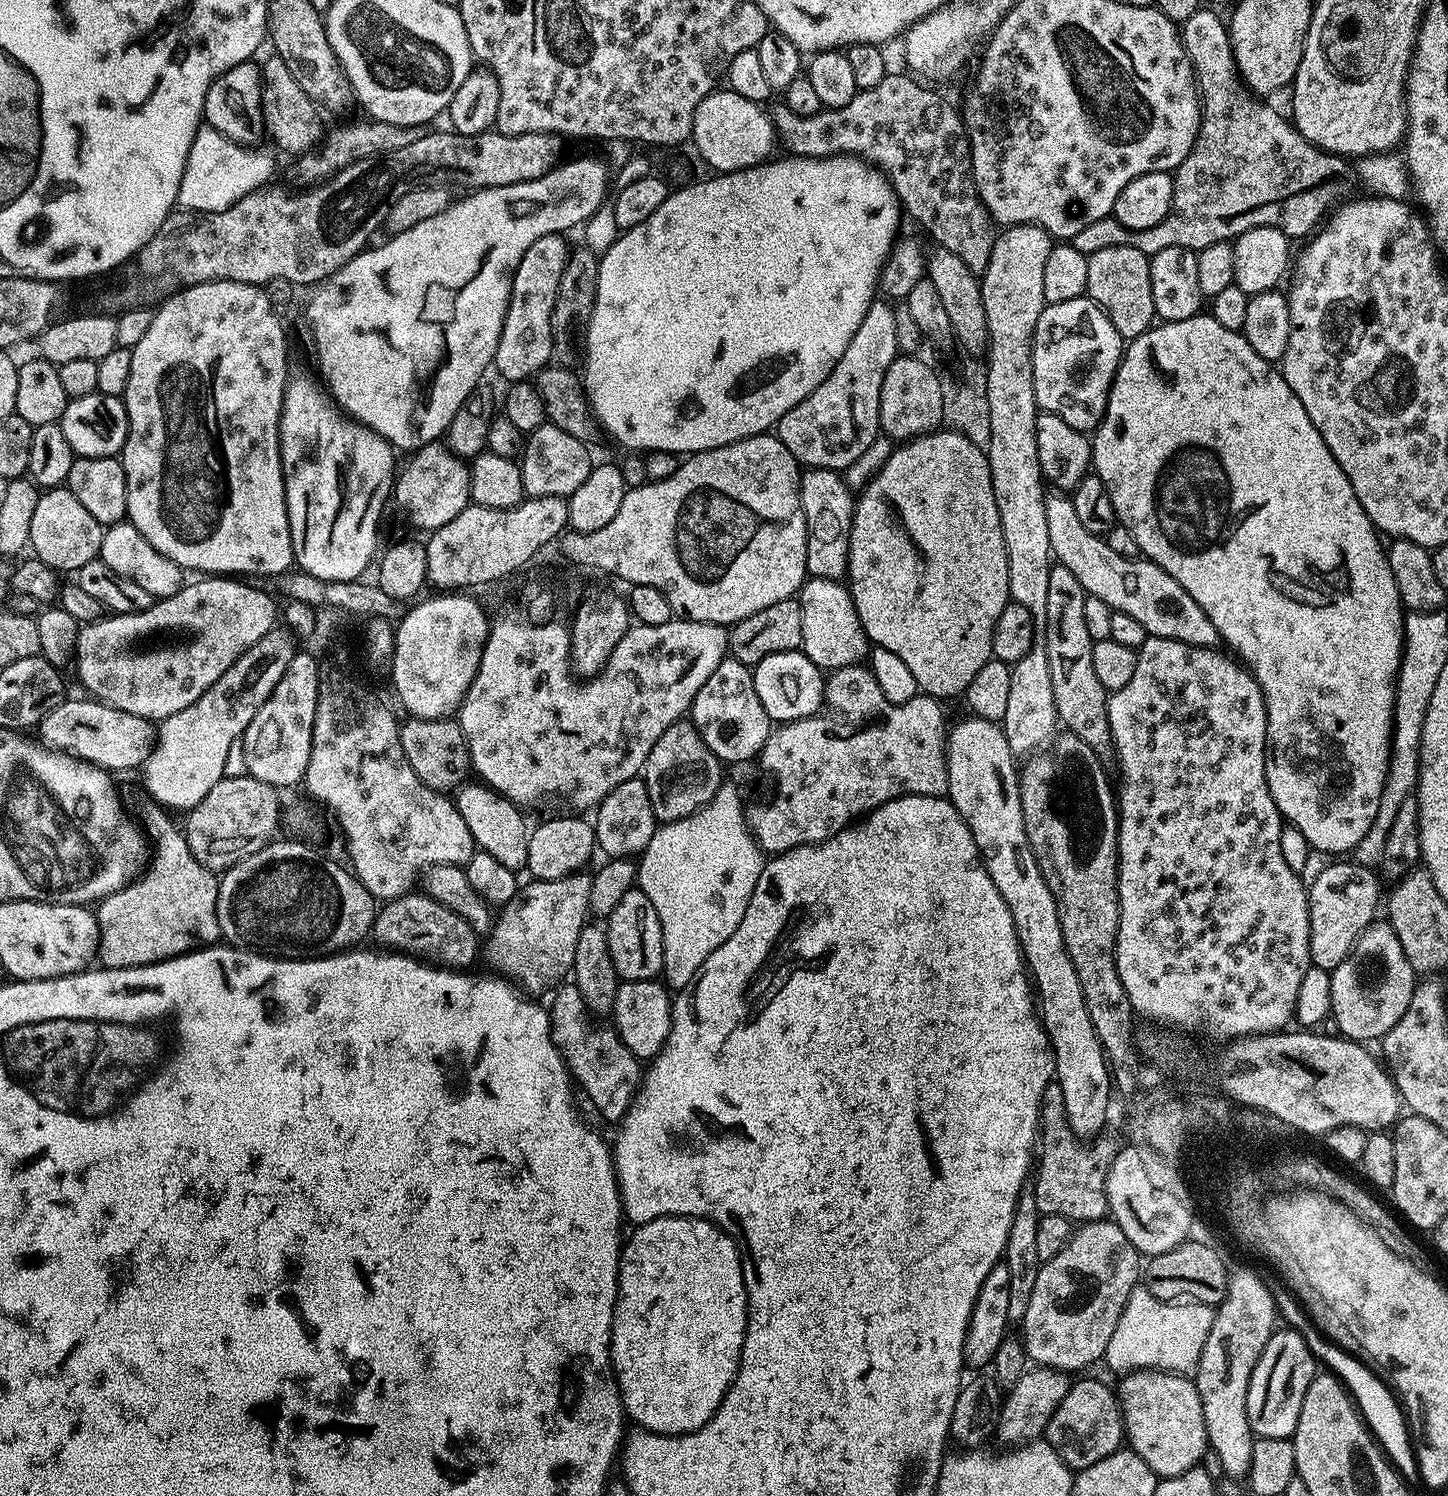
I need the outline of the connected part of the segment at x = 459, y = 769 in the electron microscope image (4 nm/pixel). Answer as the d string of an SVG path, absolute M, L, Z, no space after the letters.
M408 718L405 721L400 724L400 741L414 774L418 774L418 778L427 788L433 788L438 793L448 794L459 789L465 783L463 780L473 771L468 743L459 723L452 718L443 720Z

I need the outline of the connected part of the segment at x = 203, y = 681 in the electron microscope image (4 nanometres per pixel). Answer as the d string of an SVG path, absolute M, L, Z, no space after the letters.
M212 574L207 578L196 578L193 582L185 583L183 588L178 590L178 594L170 594L163 598L157 599L150 607L141 612L121 612L119 614L109 615L107 618L101 618L94 624L83 625L79 629L76 639L76 651L74 653L74 662L78 664L80 670L80 678L85 686L89 688L91 695L95 699L111 704L113 708L118 710L126 710L126 714L138 714L138 718L146 718L153 722L159 722L170 718L170 714L178 714L182 710L186 710L186 706L193 704L202 694L210 688L226 672L230 670L230 666L239 656L241 656L247 648L254 646L254 642L258 642L264 637L265 632L269 632L277 623L276 620L276 604L271 595L256 590L252 586L248 586L243 579L225 578L220 574Z

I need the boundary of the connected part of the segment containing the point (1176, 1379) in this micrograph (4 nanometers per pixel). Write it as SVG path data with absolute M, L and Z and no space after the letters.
M1132 1370L1121 1380L1124 1381L1118 1387L1118 1399L1120 1413L1124 1416L1124 1434L1127 1443L1132 1443L1129 1444L1131 1451L1137 1452L1146 1462L1146 1466L1150 1466L1150 1470L1160 1478L1177 1476L1197 1467L1210 1445L1202 1414L1202 1398L1195 1383L1187 1375L1159 1370Z

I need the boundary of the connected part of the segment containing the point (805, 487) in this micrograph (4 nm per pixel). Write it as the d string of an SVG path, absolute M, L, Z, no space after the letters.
M813 468L800 477L800 501L806 514L808 549L806 566L812 578L840 578L848 570L848 553L851 544L852 519L856 514L854 492L848 489L839 471L831 468Z

